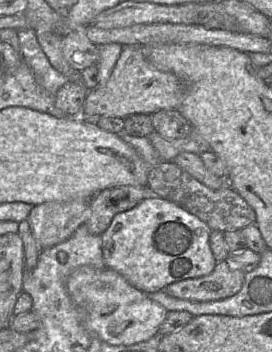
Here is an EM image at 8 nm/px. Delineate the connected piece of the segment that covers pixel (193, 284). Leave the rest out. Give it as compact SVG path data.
M221 261L209 275L172 283L163 291L171 297L191 302L224 300L241 290L245 274L227 261Z

